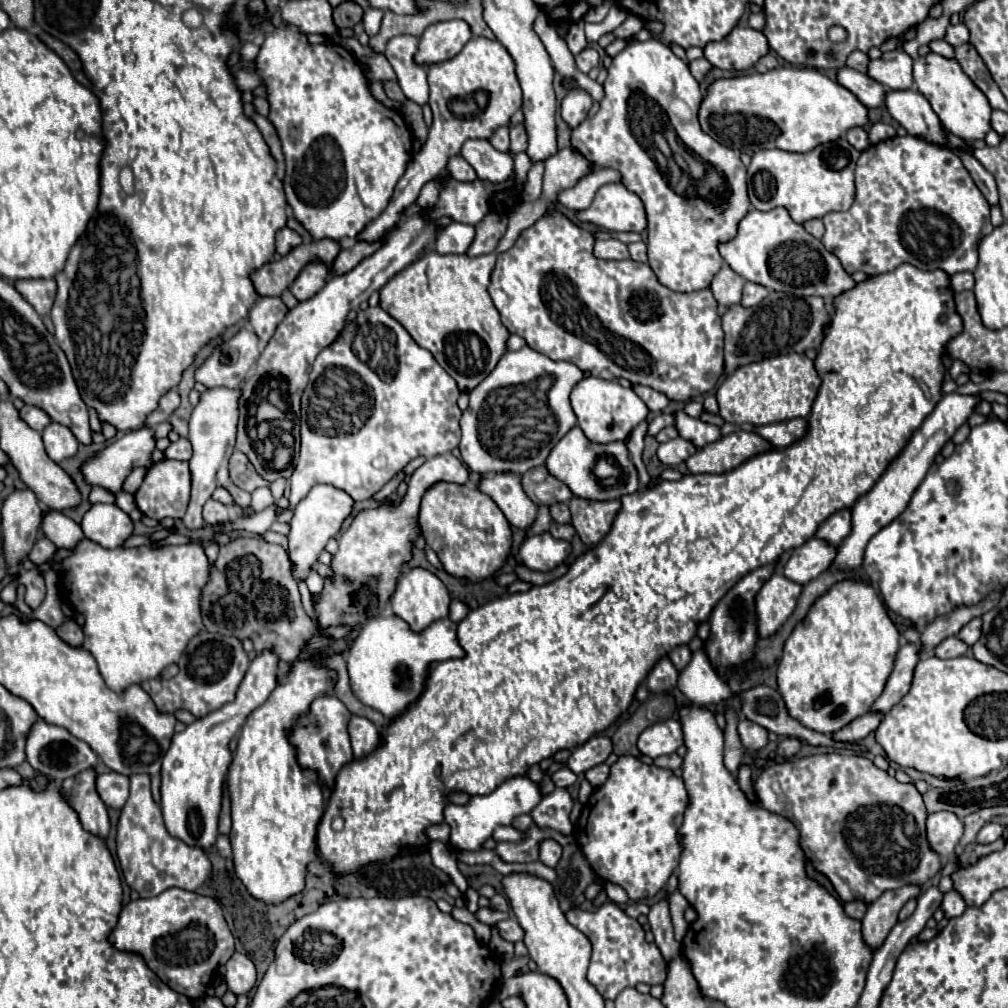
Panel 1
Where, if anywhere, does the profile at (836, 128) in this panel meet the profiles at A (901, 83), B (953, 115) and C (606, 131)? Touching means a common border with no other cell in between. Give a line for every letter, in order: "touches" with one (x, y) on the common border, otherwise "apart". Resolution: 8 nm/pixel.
A: apart
B: apart
C: touches (710, 135)

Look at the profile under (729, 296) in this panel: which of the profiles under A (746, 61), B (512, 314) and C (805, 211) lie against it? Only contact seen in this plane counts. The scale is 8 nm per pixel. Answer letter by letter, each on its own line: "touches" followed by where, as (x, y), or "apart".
A: apart
B: touches (713, 296)
C: apart

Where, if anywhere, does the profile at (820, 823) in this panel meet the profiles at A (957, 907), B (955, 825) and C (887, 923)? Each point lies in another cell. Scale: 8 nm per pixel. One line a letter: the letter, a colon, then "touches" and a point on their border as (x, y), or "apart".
A: apart
B: touches (927, 839)
C: touches (894, 889)

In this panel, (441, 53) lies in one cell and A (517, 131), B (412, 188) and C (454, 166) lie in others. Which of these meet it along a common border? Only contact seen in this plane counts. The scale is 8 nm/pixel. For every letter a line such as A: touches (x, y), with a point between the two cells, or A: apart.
A: apart
B: touches (453, 55)
C: apart

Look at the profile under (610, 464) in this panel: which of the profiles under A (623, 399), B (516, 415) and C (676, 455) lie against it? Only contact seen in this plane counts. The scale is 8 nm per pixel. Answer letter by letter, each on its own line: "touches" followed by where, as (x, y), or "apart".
A: touches (596, 441)
B: touches (558, 442)
C: apart

